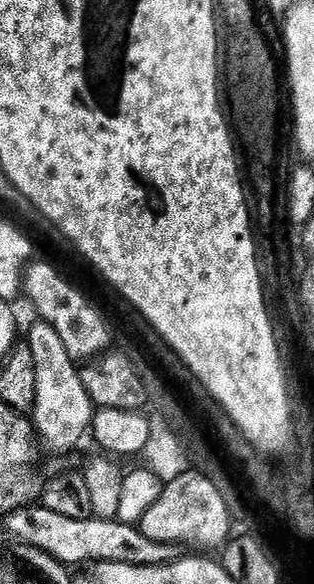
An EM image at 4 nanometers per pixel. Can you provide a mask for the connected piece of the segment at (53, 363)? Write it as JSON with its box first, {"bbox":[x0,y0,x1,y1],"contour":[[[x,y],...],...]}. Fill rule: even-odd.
{"bbox":[27,321,95,450],"contour":[[[34,321],[29,330],[27,344],[35,356],[35,378],[37,380],[36,404],[31,412],[31,421],[36,433],[53,450],[73,450],[81,437],[90,433],[95,407],[89,399],[87,388],[81,379],[78,363],[67,352],[59,332],[52,324]]]}

